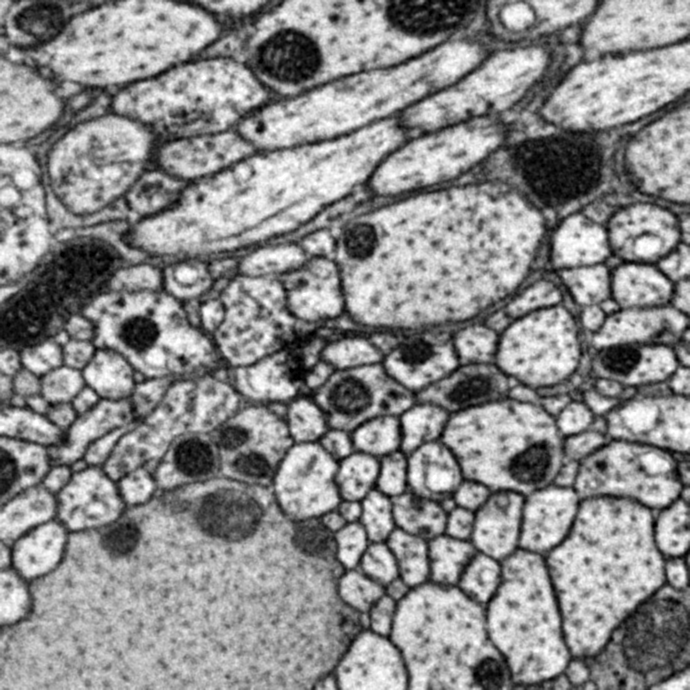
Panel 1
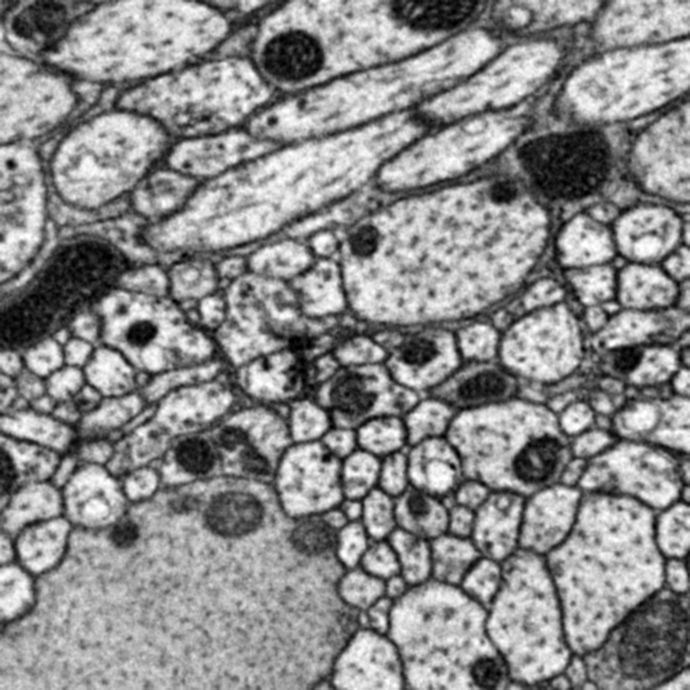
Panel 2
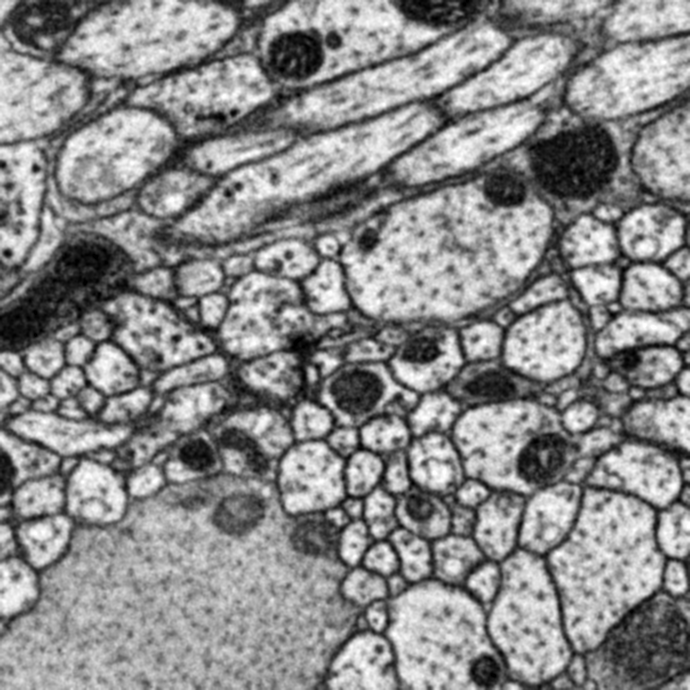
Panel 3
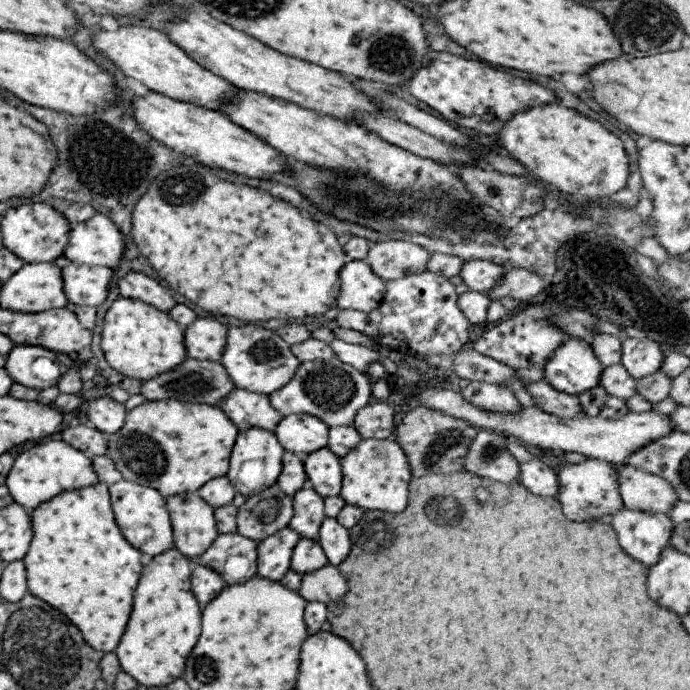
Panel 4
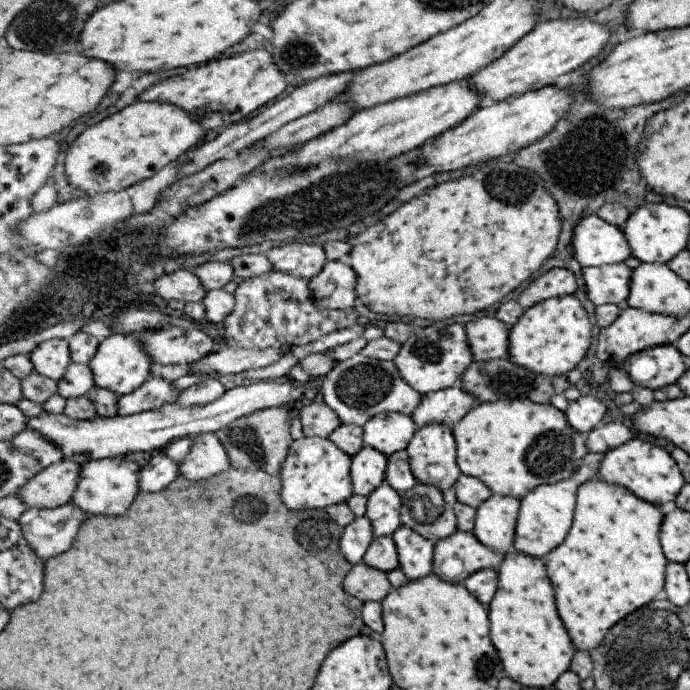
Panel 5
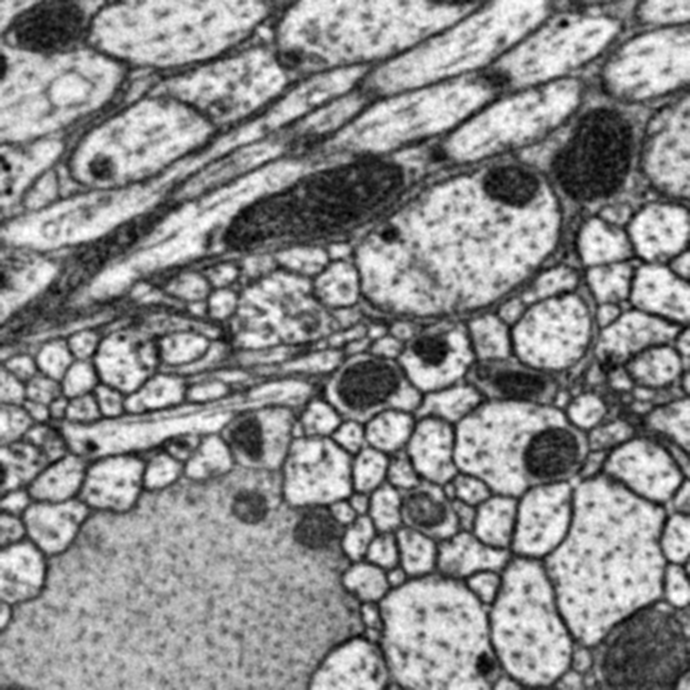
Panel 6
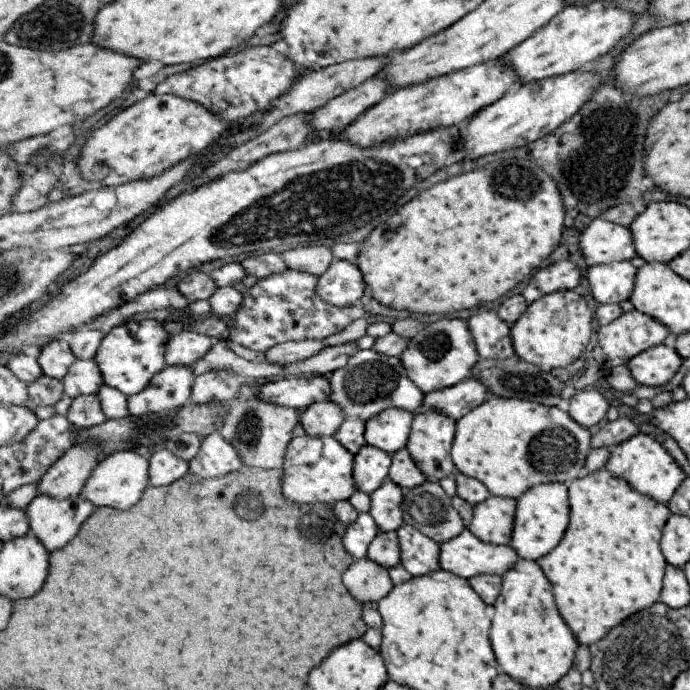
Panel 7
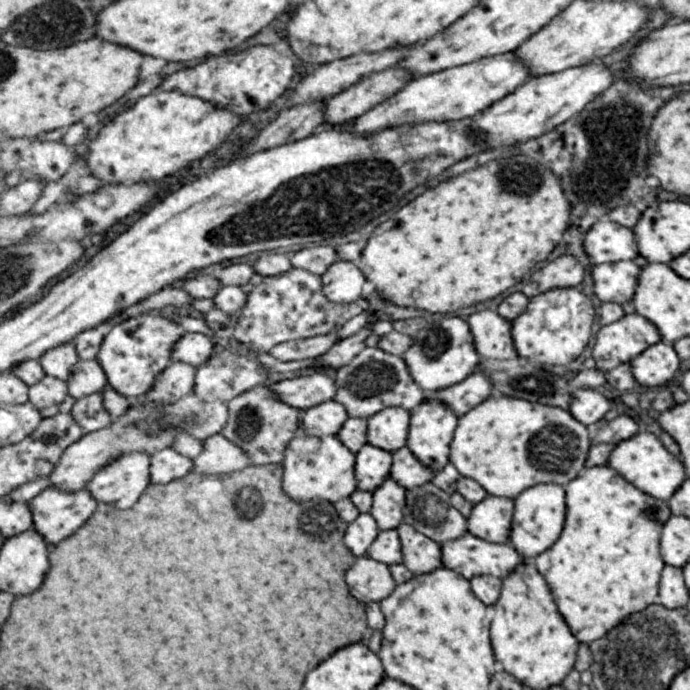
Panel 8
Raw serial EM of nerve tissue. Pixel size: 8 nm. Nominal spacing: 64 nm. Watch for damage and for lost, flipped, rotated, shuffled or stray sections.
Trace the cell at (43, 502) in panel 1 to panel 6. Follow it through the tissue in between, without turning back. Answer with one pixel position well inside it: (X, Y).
(61, 482)

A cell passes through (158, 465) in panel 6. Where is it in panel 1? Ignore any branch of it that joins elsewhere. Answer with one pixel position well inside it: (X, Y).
(140, 488)

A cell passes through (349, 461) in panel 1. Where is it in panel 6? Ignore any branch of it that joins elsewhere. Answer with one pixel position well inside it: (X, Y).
(371, 466)

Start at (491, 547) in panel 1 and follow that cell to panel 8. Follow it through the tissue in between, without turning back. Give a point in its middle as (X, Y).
(493, 519)

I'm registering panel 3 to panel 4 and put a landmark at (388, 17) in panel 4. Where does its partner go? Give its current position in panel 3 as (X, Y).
(301, 17)

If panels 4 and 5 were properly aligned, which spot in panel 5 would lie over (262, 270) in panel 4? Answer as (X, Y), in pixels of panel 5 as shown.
(427, 270)

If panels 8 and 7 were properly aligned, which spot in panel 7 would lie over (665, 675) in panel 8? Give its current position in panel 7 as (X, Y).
(665, 675)

